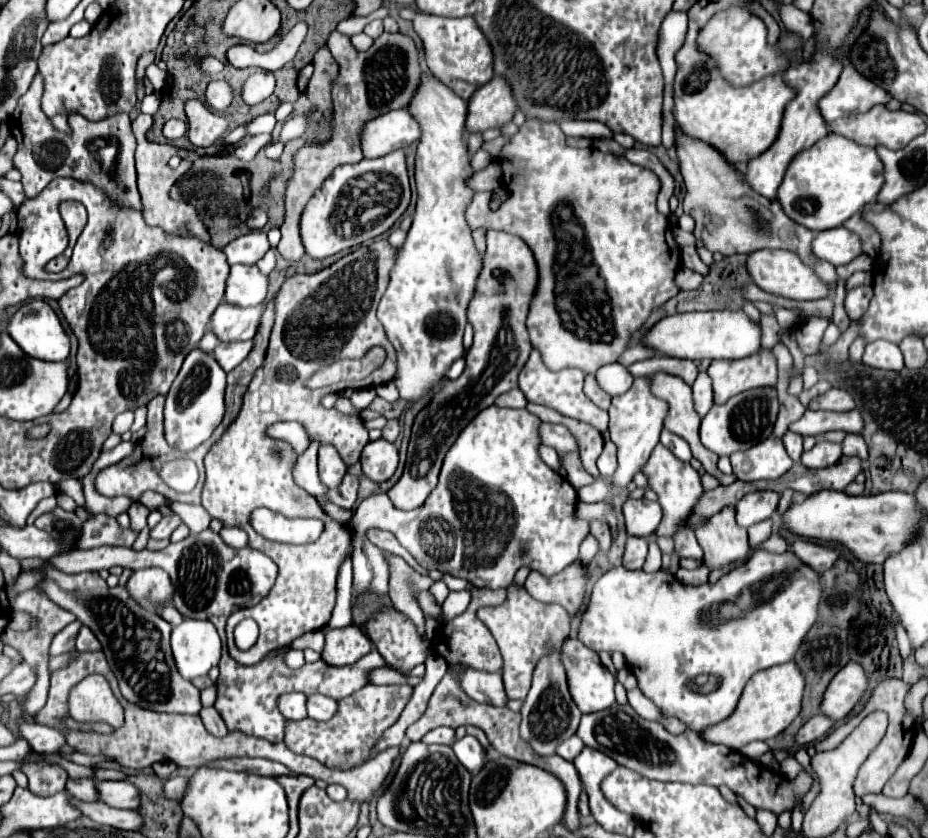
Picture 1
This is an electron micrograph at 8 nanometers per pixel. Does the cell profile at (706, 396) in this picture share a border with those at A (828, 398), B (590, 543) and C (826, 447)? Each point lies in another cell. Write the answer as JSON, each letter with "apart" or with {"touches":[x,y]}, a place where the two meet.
{"A":"apart","B":"apart","C":"apart"}

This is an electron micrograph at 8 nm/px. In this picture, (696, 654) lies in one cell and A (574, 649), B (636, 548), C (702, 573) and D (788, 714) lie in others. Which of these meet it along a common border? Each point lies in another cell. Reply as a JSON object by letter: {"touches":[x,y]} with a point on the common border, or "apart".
{"A":{"touches":[586,646]},"B":{"touches":[630,568]},"C":{"touches":[687,583]},"D":{"touches":[741,693]}}

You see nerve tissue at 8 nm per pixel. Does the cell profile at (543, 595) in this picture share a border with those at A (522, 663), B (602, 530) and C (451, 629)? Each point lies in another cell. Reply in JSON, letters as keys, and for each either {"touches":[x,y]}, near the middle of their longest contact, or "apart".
{"A":{"touches":[546,602]},"B":"apart","C":"apart"}

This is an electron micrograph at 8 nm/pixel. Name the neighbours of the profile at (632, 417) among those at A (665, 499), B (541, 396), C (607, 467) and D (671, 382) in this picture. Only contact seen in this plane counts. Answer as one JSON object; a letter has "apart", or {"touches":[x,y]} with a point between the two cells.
{"A":{"touches":[649,457]},"B":{"touches":[608,419]},"C":{"touches":[616,457]},"D":{"touches":[659,398]}}

